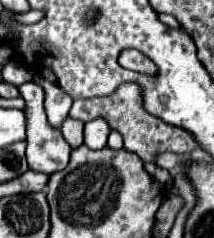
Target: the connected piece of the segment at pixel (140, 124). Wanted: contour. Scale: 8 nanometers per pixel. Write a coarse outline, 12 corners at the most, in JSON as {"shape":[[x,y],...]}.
{"shape":[[137,84],[113,96],[75,100],[69,116],[103,118],[143,162],[197,144],[141,106]]}

